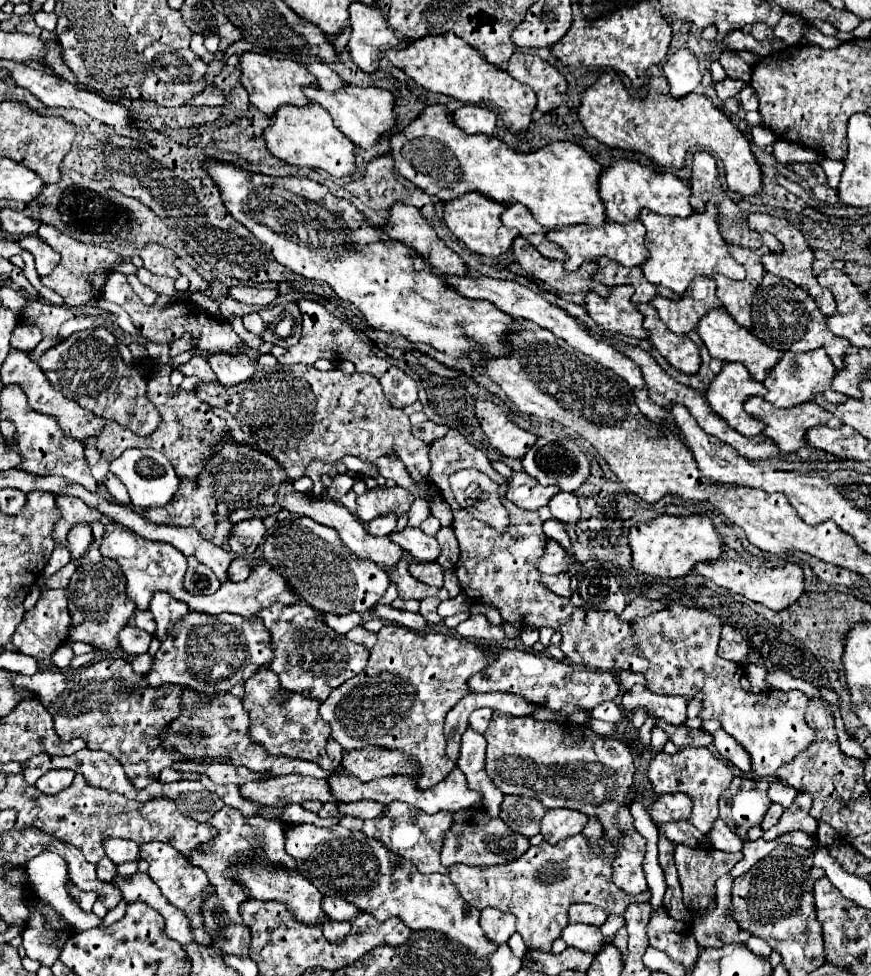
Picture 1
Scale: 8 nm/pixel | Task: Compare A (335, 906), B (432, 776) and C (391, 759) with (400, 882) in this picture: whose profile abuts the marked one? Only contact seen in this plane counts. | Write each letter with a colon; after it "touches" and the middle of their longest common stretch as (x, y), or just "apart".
A: touches (345, 900)
B: apart
C: apart

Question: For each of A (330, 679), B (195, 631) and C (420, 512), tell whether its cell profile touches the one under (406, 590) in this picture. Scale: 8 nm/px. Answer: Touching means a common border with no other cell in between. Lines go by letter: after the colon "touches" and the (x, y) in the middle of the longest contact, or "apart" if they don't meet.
A: apart
B: apart
C: apart

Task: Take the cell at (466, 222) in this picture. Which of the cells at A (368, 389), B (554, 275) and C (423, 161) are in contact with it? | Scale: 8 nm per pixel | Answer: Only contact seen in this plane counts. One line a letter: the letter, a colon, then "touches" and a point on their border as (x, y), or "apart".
A: apart
B: touches (512, 242)
C: touches (478, 193)

